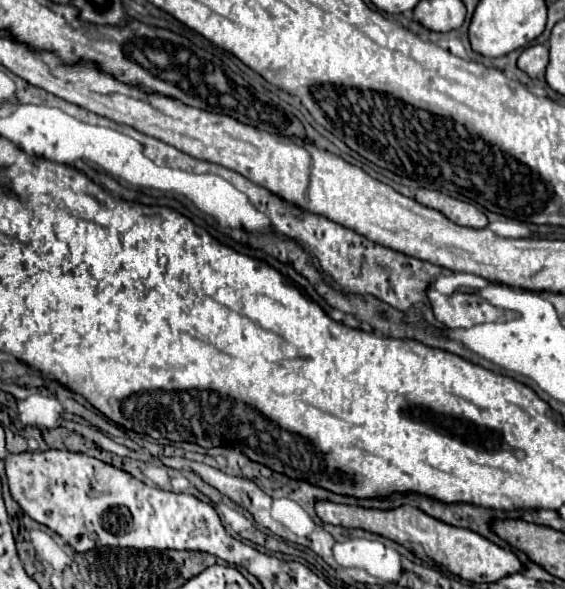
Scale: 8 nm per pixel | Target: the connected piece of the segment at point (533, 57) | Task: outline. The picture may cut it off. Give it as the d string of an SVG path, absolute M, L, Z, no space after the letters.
M533 44L521 52L521 56L517 60L517 68L535 80L543 80L547 62L549 62L549 50L541 44Z

